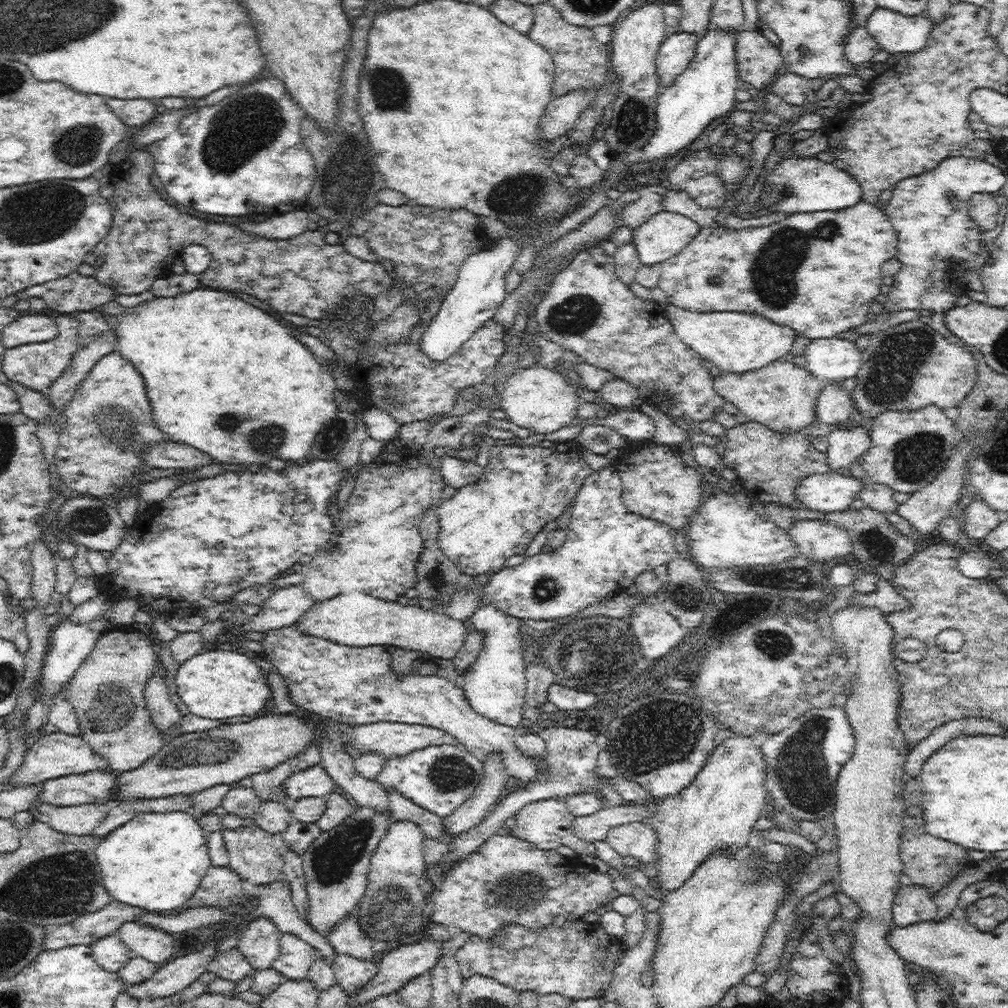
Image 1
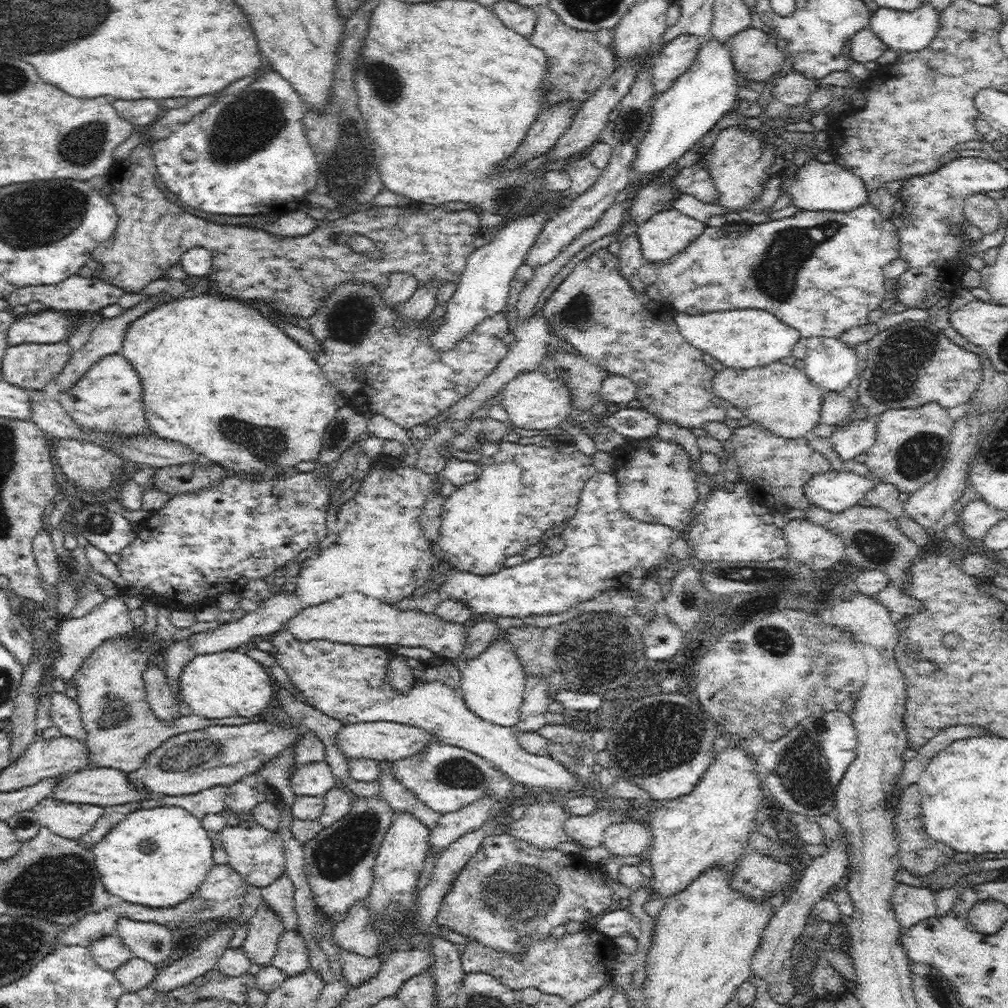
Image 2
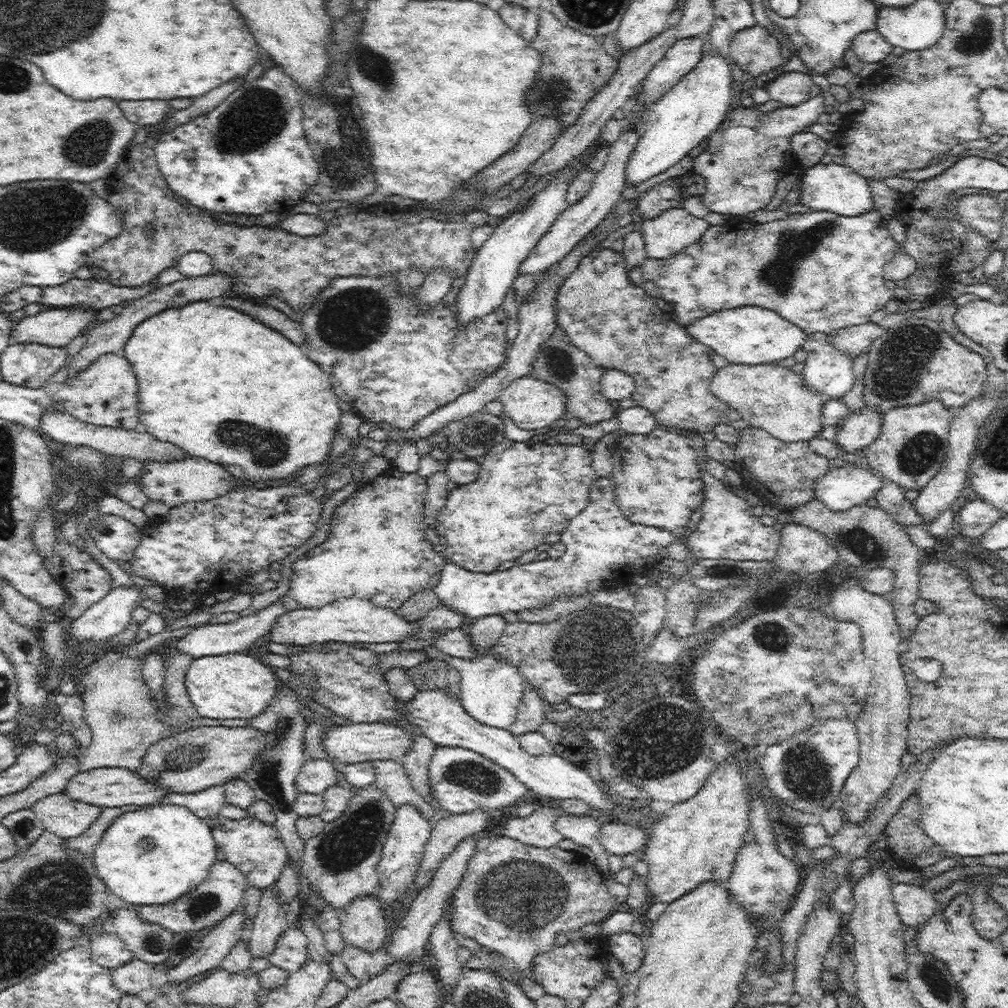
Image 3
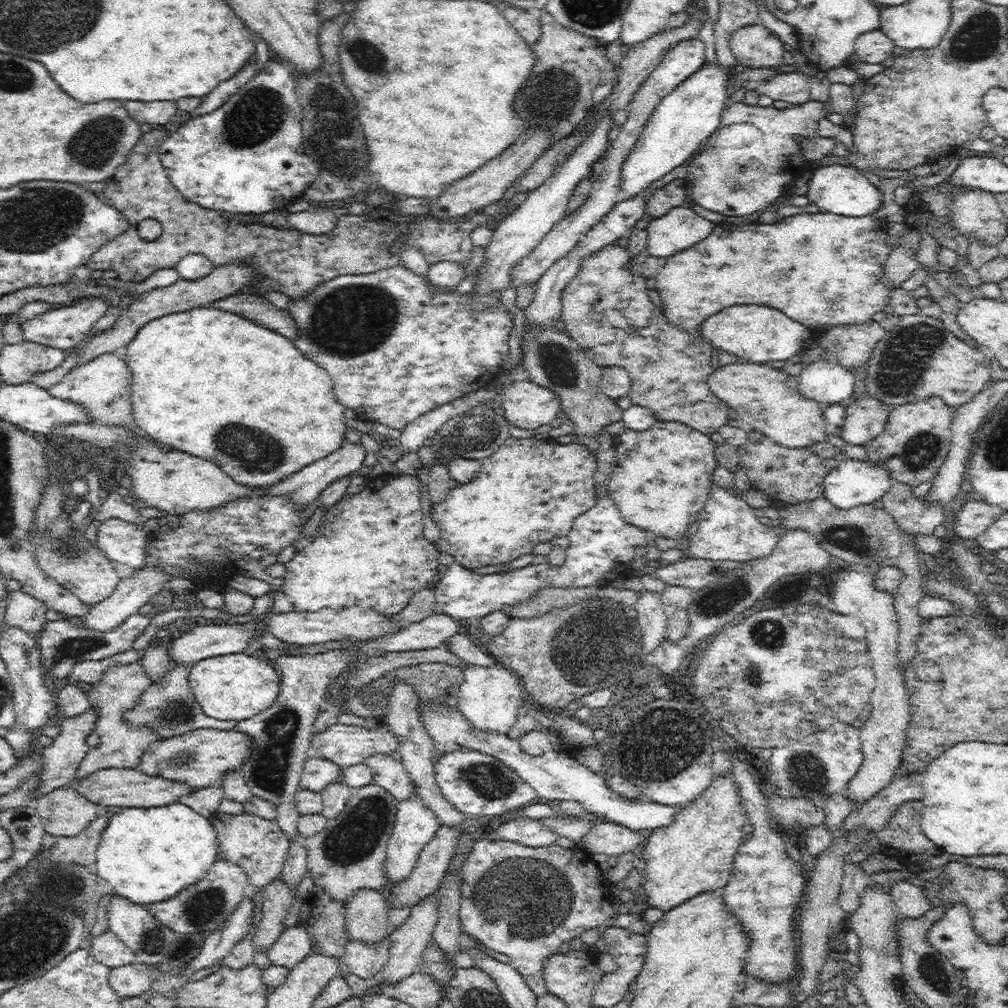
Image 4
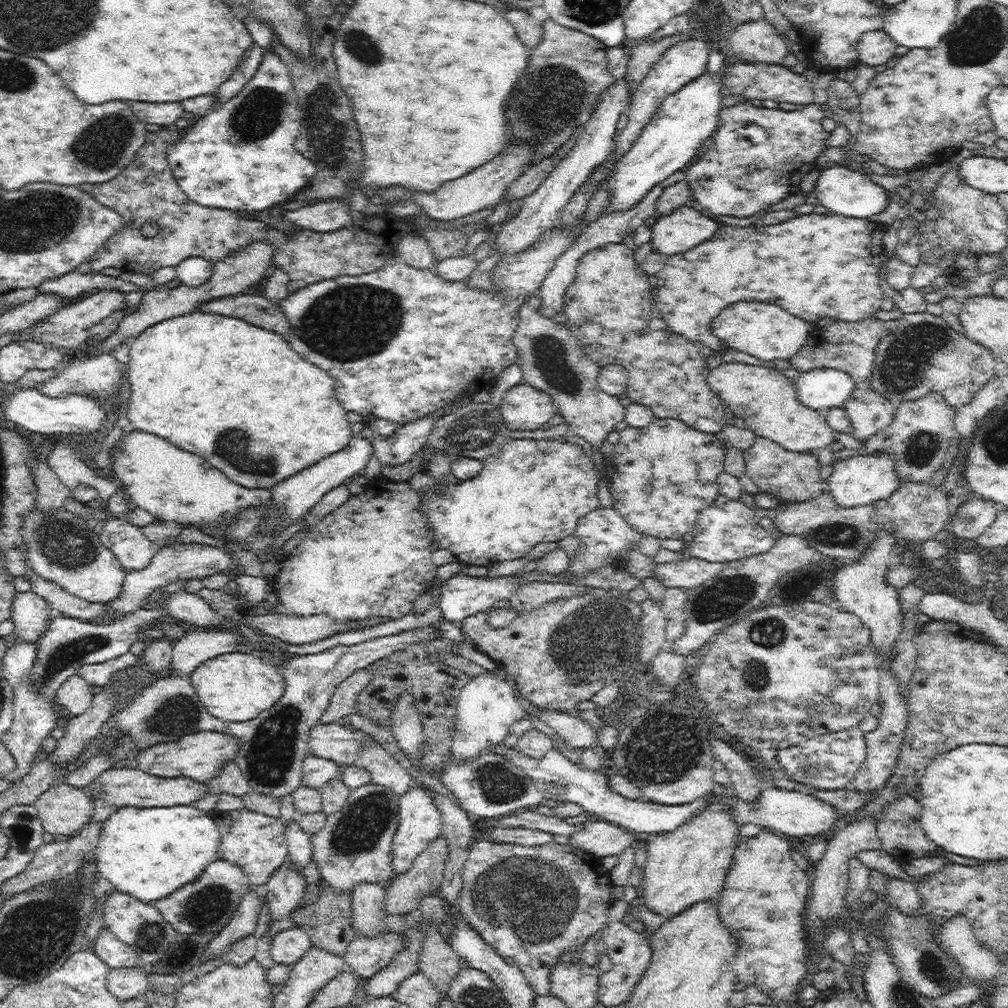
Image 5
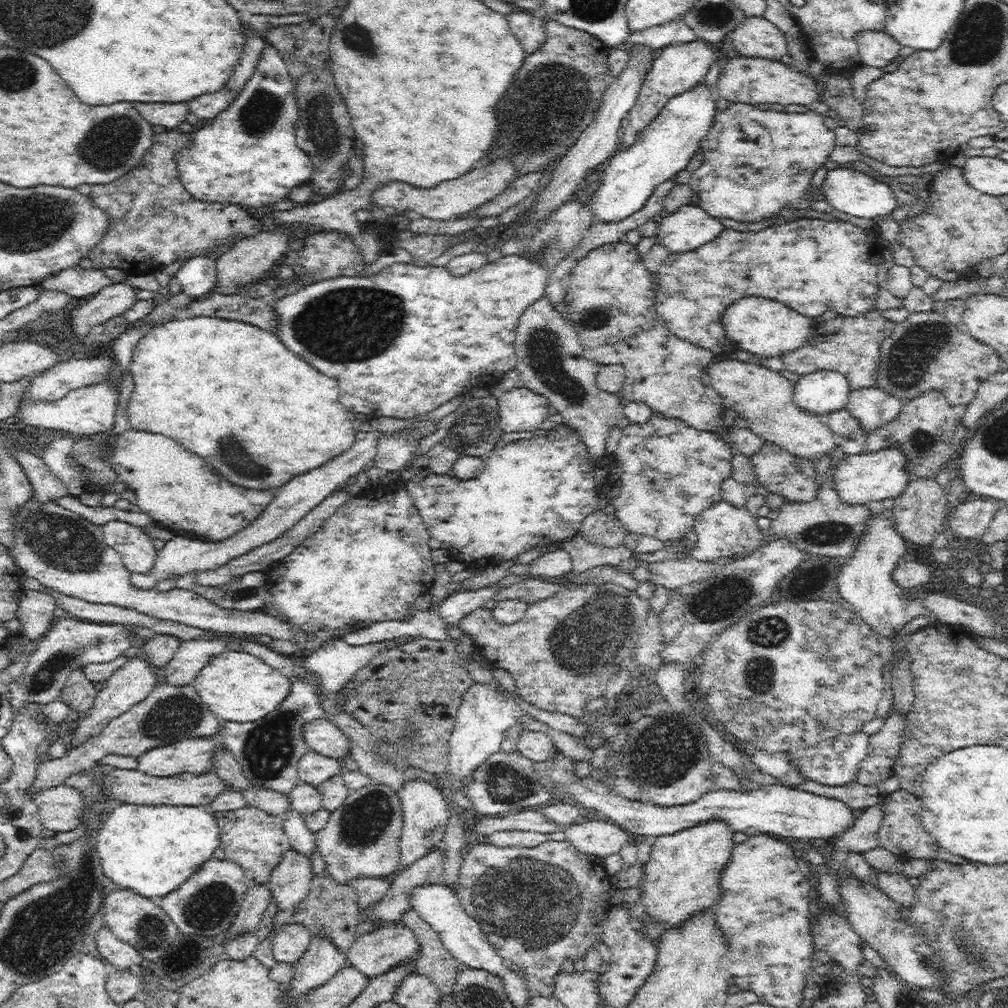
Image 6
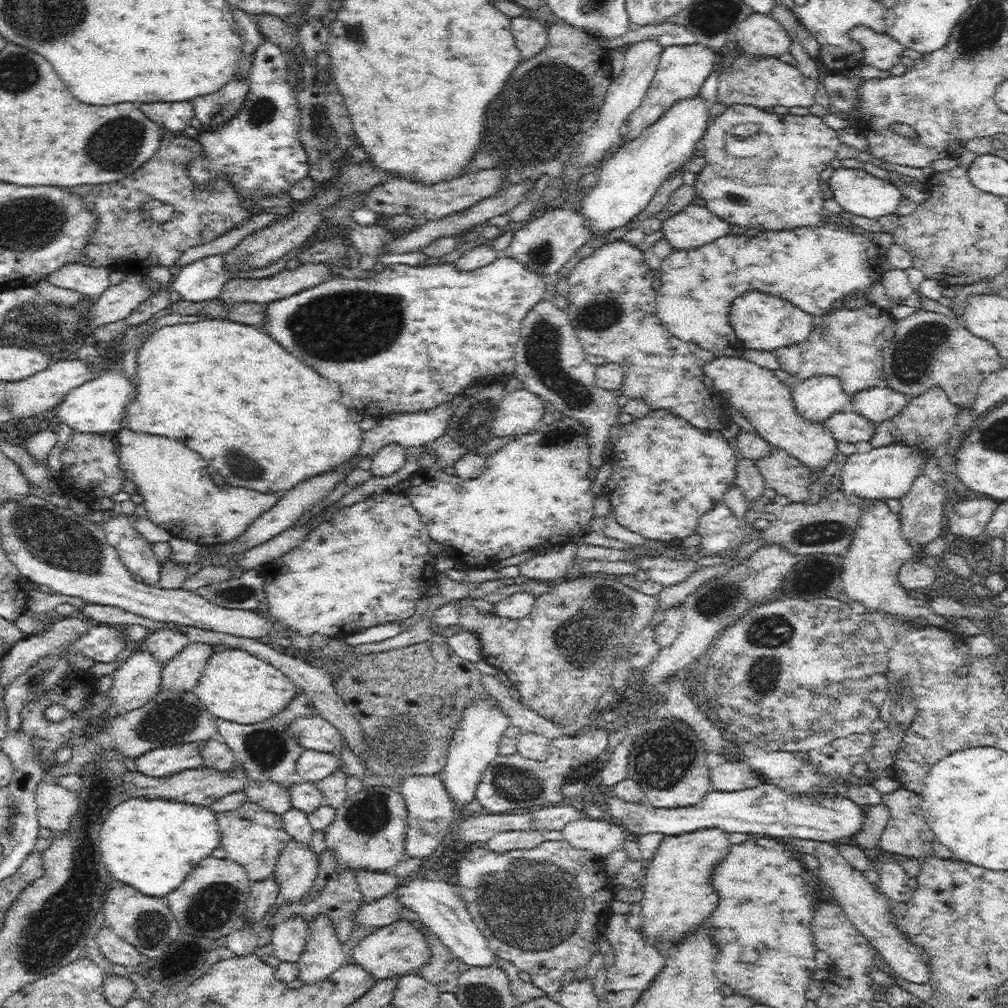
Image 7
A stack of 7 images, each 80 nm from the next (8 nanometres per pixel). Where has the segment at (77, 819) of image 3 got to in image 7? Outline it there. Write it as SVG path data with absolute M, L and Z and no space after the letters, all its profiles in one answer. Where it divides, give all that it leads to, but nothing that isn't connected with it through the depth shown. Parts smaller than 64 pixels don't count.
M40 781L36 789L37 815L40 827L52 831L70 828L79 807L79 798L58 782Z

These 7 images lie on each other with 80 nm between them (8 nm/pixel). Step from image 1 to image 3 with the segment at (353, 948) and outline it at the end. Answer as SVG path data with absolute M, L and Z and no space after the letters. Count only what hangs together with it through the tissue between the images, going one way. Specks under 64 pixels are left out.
M374 895L356 897L345 908L340 933L346 946L356 946L368 953L378 951L389 940L386 918Z

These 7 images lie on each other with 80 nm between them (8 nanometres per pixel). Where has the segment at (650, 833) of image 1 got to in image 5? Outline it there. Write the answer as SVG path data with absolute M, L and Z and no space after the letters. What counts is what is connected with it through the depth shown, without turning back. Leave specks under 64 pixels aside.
M588 821L583 823L574 836L569 836L569 843L581 848L597 858L619 855L632 844L636 833L624 829L610 821Z

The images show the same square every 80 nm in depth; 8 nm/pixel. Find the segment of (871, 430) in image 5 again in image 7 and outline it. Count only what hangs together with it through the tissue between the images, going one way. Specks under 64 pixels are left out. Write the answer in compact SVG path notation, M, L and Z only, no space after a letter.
M884 384L882 387L872 387L856 392L851 397L850 409L862 413L864 417L878 425L896 416L907 406L908 396Z

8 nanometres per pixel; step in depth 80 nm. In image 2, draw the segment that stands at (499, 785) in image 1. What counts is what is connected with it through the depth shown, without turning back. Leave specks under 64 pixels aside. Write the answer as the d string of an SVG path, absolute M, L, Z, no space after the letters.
M486 792L476 802L462 806L456 812L442 814L429 835L429 846L433 852L439 855L454 840L458 840L468 832L479 830L480 826L489 820L492 804L494 804L493 797Z

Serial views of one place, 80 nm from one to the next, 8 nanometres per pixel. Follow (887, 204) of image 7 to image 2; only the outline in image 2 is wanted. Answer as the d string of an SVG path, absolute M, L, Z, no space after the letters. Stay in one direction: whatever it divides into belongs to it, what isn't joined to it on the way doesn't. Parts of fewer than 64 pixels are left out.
M816 159L808 160L792 178L784 177L780 183L780 195L790 195L792 206L798 207L802 211L849 212L869 204L870 193L866 189L864 181L836 162L822 163Z

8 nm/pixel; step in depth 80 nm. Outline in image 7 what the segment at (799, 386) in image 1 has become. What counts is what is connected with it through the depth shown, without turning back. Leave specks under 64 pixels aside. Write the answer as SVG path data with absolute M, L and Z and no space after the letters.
M715 357L707 365L703 366L705 376L712 378L714 387L722 393L728 404L734 410L741 412L743 416L755 428L756 434L767 440L774 447L784 449L788 454L796 457L802 464L808 468L820 470L826 468L832 460L835 460L837 451L837 440L831 435L828 429L822 423L808 422L795 407L791 387L784 384L782 379L776 376L775 371L760 367L758 364L750 362L742 357Z

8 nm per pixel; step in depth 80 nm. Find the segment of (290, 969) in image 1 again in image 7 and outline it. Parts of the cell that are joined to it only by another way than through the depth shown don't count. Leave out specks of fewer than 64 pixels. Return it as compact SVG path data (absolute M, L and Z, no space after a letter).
M290 917L272 925L271 945L282 961L295 962L305 951L309 923L302 917Z

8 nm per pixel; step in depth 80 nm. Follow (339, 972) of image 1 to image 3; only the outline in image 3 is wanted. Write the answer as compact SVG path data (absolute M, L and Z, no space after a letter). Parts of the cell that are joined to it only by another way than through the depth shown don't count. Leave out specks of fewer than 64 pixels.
M387 944L374 952L366 952L356 946L348 945L340 954L352 977L366 982L380 974L389 962Z

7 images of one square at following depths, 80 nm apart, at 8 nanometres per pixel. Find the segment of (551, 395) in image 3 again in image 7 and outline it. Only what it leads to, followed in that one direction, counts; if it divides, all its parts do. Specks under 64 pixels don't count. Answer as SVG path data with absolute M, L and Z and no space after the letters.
M528 389L507 391L500 401L492 423L494 437L525 435L543 421L542 398Z

